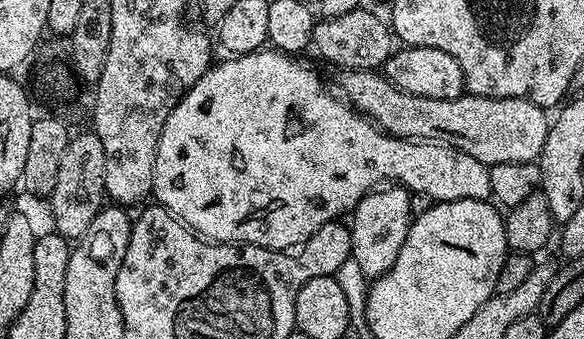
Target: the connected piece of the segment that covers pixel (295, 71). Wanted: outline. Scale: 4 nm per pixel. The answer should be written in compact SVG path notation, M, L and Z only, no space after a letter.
M261 50L245 56L224 59L228 60L222 61L221 64L219 61L209 68L206 74L202 74L202 78L194 82L191 90L184 93L184 97L174 106L174 110L170 110L170 118L166 118L166 126L162 126L162 138L158 138L158 154L154 162L152 192L155 203L161 204L167 212L177 216L196 235L221 244L253 244L259 248L295 250L331 220L347 217L367 192L381 187L385 182L395 182L411 193L417 192L427 196L432 202L488 200L491 197L489 165L478 162L478 158L470 158L470 154L445 144L429 144L426 140L400 140L388 132L383 132L367 116L333 95L330 88L328 93L328 88L320 81L319 74L310 65L303 64L295 55L275 50Z

